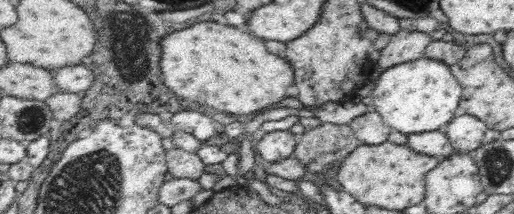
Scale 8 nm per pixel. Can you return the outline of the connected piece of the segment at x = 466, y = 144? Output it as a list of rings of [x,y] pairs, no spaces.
[[[456,116],[445,126],[444,132],[461,154],[470,154],[483,144],[488,126],[475,116]]]

